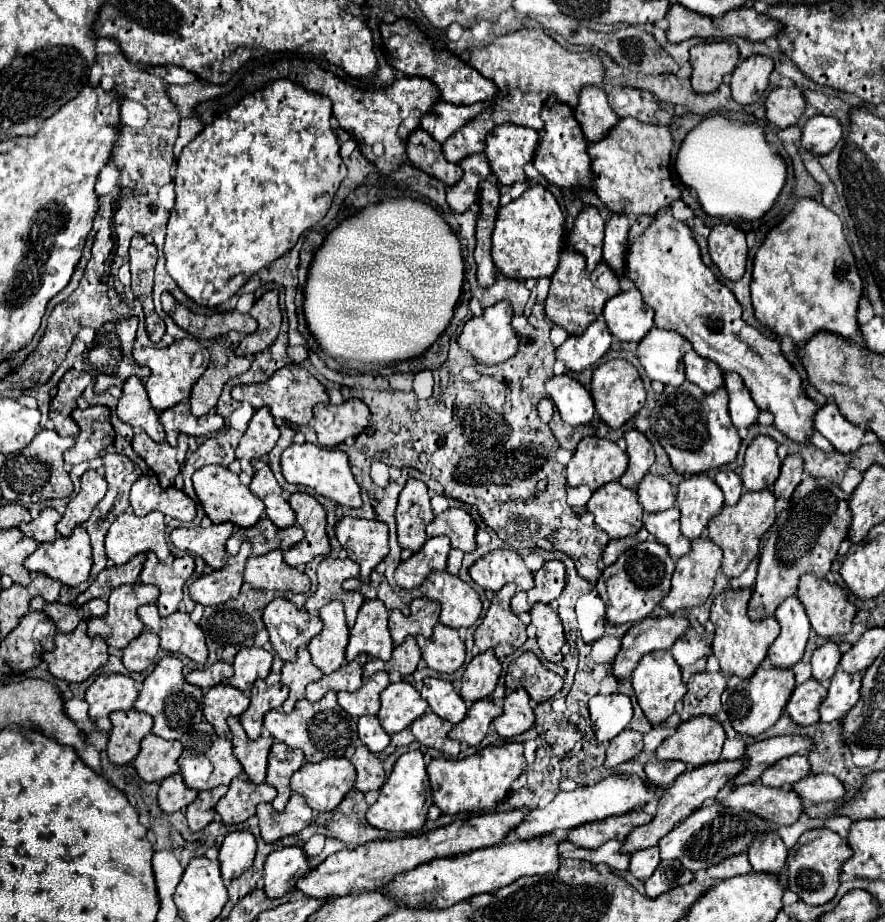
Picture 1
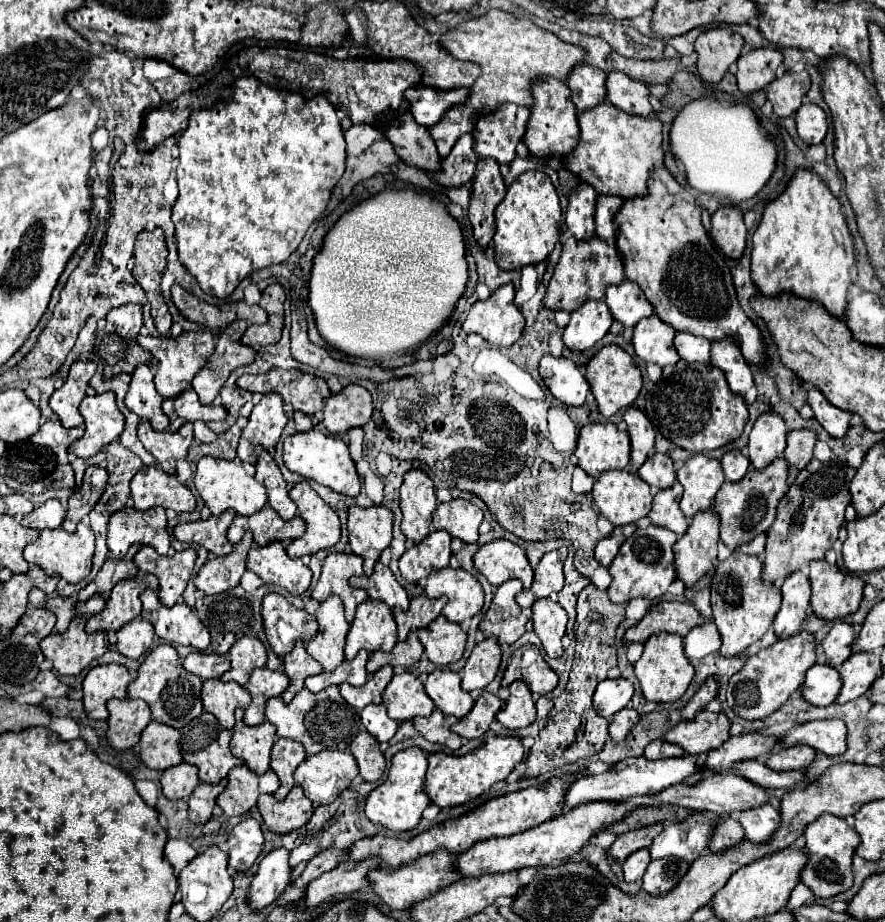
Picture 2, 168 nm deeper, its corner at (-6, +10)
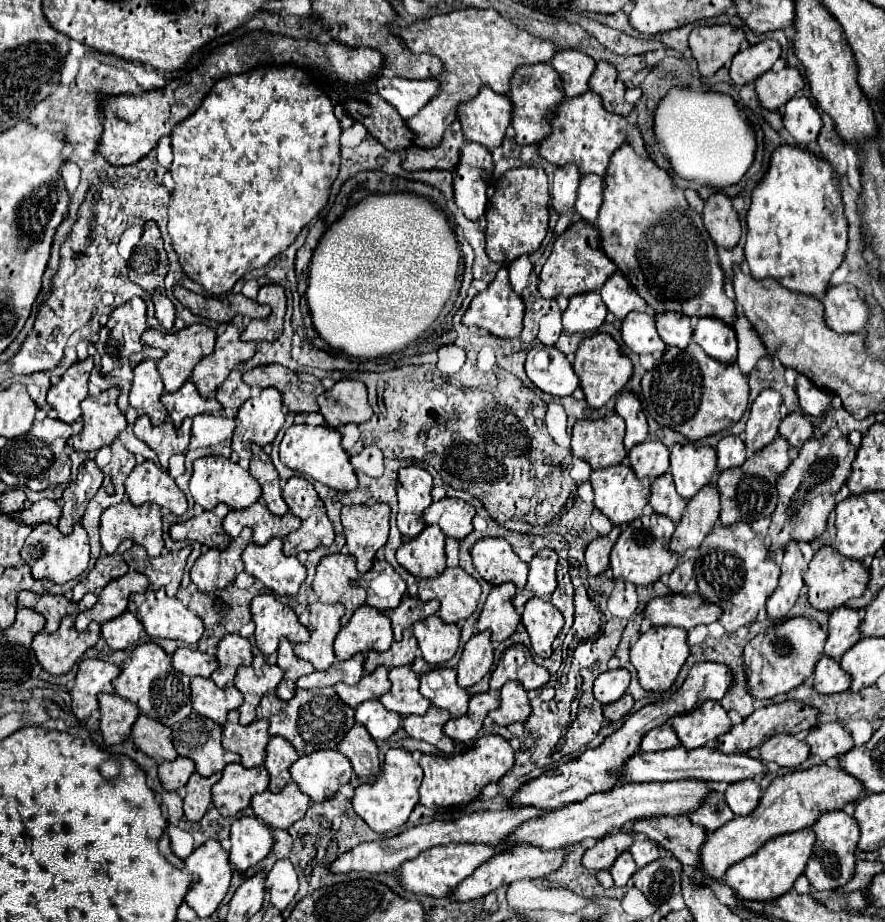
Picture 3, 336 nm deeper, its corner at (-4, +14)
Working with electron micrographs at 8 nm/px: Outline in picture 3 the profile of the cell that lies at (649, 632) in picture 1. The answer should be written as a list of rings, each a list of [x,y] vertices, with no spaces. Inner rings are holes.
[[[697,592],[691,596],[669,594],[655,598],[643,610],[643,616],[649,618],[653,626],[679,626],[683,630],[699,624],[711,624],[719,618],[719,614],[719,606],[705,604]]]

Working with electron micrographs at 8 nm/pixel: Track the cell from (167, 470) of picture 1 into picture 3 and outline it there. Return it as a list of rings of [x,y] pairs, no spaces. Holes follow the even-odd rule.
[[[139,416],[135,426],[135,436],[143,440],[155,454],[159,456],[161,468],[167,470],[167,462],[173,454],[185,452],[189,446],[189,436],[191,436],[191,418],[183,422],[183,426],[177,430],[171,422],[163,422],[159,426],[151,426],[147,416]]]

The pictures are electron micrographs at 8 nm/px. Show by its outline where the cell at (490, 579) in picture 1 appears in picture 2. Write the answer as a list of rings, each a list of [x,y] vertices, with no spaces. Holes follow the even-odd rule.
[[[493,540],[477,550],[477,570],[493,584],[501,586],[505,580],[517,578],[529,590],[533,582],[533,568],[525,550],[509,540]]]

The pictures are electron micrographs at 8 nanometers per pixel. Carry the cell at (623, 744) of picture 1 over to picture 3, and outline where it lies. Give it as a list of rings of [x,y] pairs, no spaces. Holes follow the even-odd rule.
[[[625,694],[625,696],[619,698],[617,702],[607,704],[607,706],[603,708],[603,716],[605,716],[609,722],[617,722],[617,720],[625,718],[625,716],[631,712],[633,702],[635,702],[635,700],[631,698],[631,694]]]

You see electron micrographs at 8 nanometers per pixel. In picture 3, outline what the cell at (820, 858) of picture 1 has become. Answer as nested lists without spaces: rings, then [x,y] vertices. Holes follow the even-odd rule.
[[[843,810],[825,812],[819,816],[819,820],[813,824],[811,830],[815,832],[817,840],[813,844],[813,852],[805,868],[805,876],[809,884],[821,892],[843,888],[853,878],[853,870],[855,870],[855,848],[859,840],[857,822],[851,816],[847,816]]]

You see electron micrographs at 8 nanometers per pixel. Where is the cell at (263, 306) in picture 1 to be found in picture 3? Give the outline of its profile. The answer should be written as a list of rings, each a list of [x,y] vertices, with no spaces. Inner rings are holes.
[[[275,308],[275,312],[263,320],[251,320],[241,334],[245,342],[273,342],[283,332],[283,310]]]

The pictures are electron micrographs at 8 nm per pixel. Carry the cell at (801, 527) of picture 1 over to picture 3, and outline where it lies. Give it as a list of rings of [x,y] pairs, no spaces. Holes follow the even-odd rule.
[[[837,428],[829,430],[823,438],[813,438],[805,442],[799,450],[797,460],[783,472],[779,478],[779,504],[777,510],[771,514],[769,536],[773,540],[769,556],[773,558],[779,550],[783,550],[789,542],[811,542],[819,538],[827,528],[827,518],[837,506],[837,492],[847,482],[851,474],[851,464],[855,460],[855,448],[847,442],[847,436],[841,434]]]

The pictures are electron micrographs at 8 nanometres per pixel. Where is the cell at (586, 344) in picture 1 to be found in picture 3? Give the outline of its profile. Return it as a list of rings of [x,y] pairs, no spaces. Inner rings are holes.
[[[585,292],[569,298],[569,306],[563,312],[563,330],[569,334],[595,332],[607,316],[607,306],[597,292]]]

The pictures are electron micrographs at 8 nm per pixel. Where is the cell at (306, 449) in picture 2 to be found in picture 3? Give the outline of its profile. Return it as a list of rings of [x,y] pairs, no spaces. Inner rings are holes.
[[[291,426],[287,428],[281,444],[279,444],[279,458],[291,470],[311,476],[313,480],[341,492],[349,492],[357,488],[357,476],[349,462],[347,452],[341,448],[341,434],[329,426]]]

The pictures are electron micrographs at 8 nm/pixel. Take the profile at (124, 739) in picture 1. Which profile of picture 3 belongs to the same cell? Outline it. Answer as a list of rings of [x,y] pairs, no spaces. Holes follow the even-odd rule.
[[[99,694],[101,732],[105,744],[121,744],[131,736],[131,728],[139,718],[139,706],[119,694]]]

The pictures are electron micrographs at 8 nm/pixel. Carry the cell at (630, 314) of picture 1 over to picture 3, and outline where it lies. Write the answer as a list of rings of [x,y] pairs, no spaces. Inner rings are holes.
[[[615,272],[603,284],[601,298],[603,298],[607,310],[613,312],[615,318],[619,318],[619,320],[625,320],[625,316],[633,310],[639,310],[639,312],[647,310],[647,302],[643,298],[639,298],[637,290],[619,272]]]

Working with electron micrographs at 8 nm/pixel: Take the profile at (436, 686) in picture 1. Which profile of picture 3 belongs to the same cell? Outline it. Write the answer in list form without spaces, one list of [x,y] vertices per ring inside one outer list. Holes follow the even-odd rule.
[[[433,668],[421,674],[421,694],[431,700],[433,706],[449,710],[453,718],[467,714],[469,694],[457,684],[457,674],[451,668]]]

